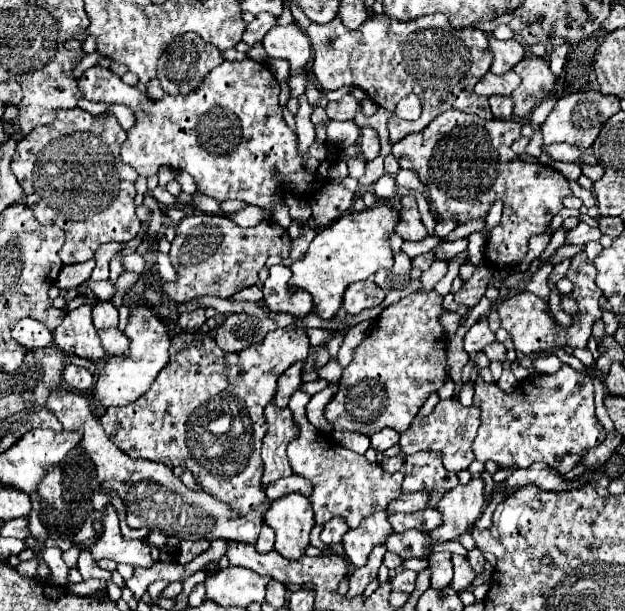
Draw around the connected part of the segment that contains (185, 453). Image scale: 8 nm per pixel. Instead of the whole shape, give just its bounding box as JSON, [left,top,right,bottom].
[101,326,309,512]

